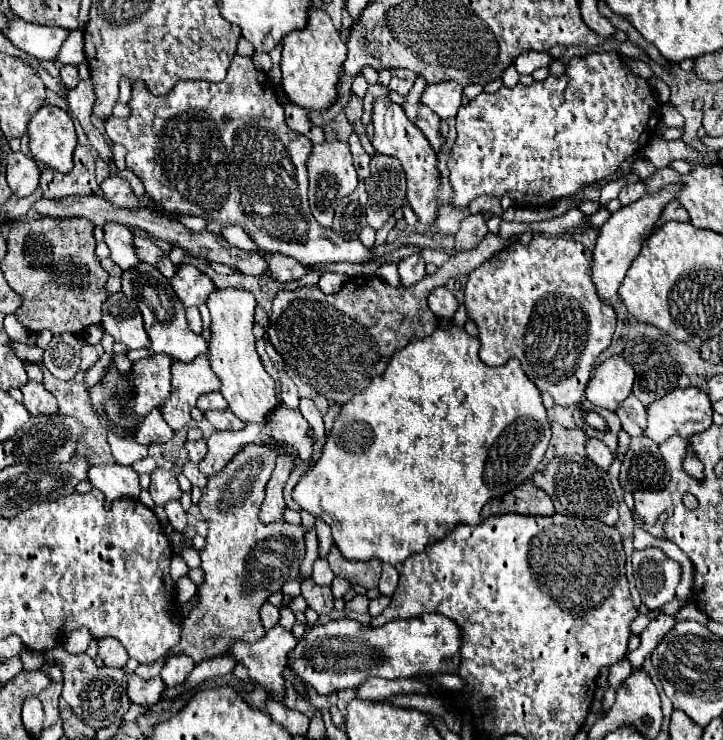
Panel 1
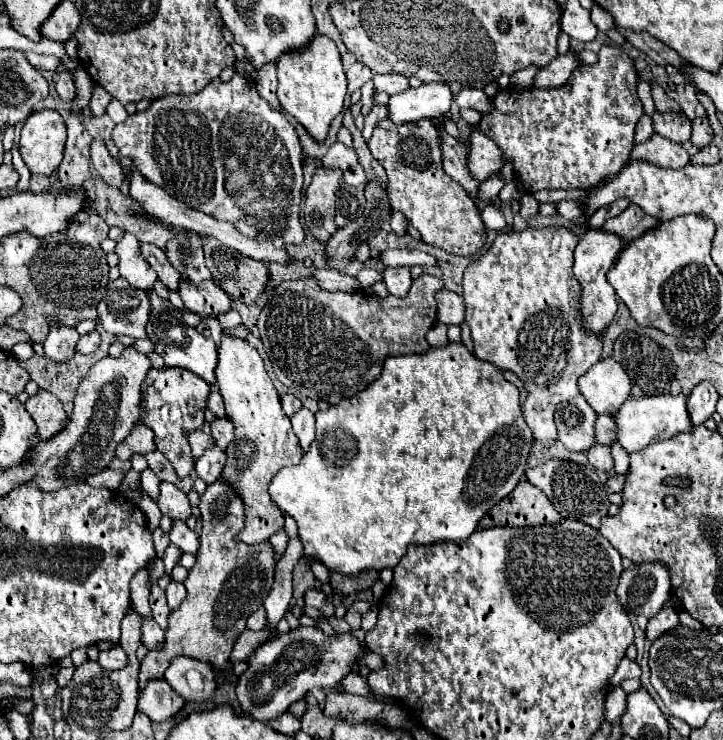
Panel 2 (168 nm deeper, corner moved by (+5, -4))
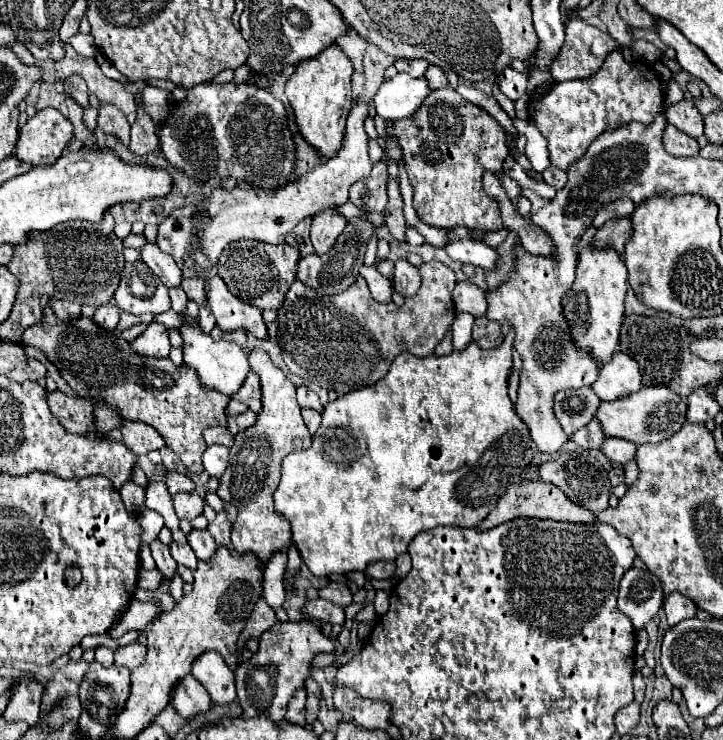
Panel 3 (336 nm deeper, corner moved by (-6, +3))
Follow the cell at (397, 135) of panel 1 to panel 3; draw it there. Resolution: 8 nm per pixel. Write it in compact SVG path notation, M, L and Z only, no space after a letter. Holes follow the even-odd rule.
M443 87L437 89L437 95L433 93L433 107L419 111L415 117L407 117L403 121L393 123L393 131L399 139L399 145L403 149L403 161L409 175L409 181L413 185L413 205L417 211L417 217L423 223L453 229L453 227L467 227L467 229L485 229L485 231L497 231L501 229L501 209L497 199L489 197L483 191L483 173L503 173L503 161L509 155L507 149L507 133L505 129L493 119L485 109L465 101L455 89Z

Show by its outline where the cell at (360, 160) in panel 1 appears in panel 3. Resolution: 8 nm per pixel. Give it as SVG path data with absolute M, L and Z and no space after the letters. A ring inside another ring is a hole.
M359 97L347 115L347 135L339 153L327 161L321 161L305 173L303 177L289 181L287 185L277 185L271 191L263 187L251 187L247 191L241 189L223 189L217 187L209 199L199 205L187 205L181 209L173 209L173 213L159 225L155 245L171 255L185 277L195 277L209 281L217 275L217 259L221 251L237 239L255 239L263 243L283 243L287 233L305 217L317 215L321 209L343 205L349 199L349 187L367 177L373 163L369 159L369 135L365 133L365 119L369 115L371 99Z

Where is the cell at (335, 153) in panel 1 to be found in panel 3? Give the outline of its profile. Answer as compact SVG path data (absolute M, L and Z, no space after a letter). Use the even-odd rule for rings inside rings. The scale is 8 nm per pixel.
M335 207L317 213L311 225L311 245L315 249L315 255L327 253L335 245L335 239L341 235L345 225L347 225L345 217L339 215Z

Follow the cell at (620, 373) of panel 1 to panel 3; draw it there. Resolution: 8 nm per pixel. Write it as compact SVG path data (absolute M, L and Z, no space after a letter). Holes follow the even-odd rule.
M615 353L611 361L599 369L599 377L591 387L603 401L627 397L641 389L639 363L625 353Z

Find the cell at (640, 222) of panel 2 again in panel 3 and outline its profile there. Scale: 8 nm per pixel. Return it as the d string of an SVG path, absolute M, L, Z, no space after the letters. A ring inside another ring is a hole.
M629 219L607 221L601 229L597 229L597 233L591 239L591 245L595 249L611 247L619 255L623 255L623 249L625 249L625 243L627 243L629 235L631 235L631 221Z

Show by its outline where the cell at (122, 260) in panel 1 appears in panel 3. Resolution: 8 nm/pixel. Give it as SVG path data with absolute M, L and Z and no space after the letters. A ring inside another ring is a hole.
M147 243L147 245L141 249L141 259L147 261L149 269L161 279L161 283L163 283L165 287L169 287L169 289L171 289L171 287L181 287L183 273L179 271L177 263L175 263L169 255L161 253L153 243Z

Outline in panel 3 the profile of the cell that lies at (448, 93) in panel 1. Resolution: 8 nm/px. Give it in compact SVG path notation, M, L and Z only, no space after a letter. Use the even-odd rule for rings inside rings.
M397 73L389 81L383 81L373 99L373 105L379 117L397 121L411 117L429 93L431 89L423 77L413 79L407 73Z

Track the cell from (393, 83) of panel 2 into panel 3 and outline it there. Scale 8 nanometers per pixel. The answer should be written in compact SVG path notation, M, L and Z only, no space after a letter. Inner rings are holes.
M397 59L395 67L397 67L397 71L409 73L411 77L423 77L423 73L429 67L429 61L423 61L423 59Z

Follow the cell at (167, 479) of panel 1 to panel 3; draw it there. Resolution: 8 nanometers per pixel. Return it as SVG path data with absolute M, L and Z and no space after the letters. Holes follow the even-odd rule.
M175 493L173 495L173 507L179 519L193 521L197 515L203 513L205 501L197 493Z

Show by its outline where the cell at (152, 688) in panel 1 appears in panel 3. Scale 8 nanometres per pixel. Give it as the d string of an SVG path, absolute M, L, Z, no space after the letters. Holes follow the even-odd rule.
M187 675L177 683L171 695L171 705L181 717L191 719L211 709L211 697L193 675Z

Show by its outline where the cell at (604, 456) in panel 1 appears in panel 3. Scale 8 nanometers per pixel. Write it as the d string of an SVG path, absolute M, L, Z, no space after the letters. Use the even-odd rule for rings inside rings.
M605 439L601 451L605 453L605 457L609 457L615 465L625 465L627 461L635 459L637 453L637 445L631 445L629 441L621 441L621 439Z

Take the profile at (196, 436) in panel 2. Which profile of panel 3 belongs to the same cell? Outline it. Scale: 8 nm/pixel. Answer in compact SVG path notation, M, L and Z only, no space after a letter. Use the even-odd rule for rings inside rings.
M225 427L205 429L203 431L203 437L205 437L207 445L213 445L213 443L219 443L219 445L225 445L225 447L231 447L233 445L233 435Z

